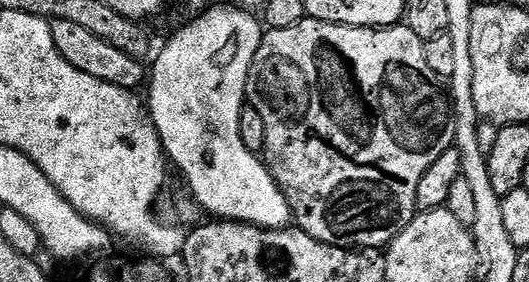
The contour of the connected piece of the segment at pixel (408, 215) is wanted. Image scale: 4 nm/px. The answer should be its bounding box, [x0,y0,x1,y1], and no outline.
[246,19,454,251]

